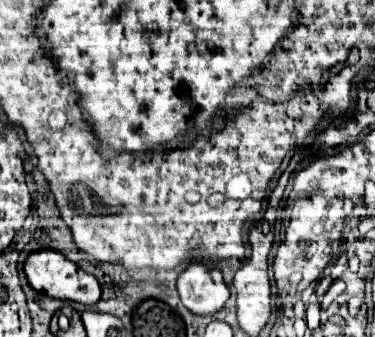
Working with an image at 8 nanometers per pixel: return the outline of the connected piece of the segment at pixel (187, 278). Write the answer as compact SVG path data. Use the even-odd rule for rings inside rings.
M192 262L178 276L178 294L182 304L196 316L216 316L230 298L220 270L200 262Z

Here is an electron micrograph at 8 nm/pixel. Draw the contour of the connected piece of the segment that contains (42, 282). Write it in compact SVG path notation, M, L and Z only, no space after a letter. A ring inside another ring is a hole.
M40 250L40 252L30 254L26 264L24 264L24 272L26 272L28 284L34 290L46 292L52 298L72 300L72 302L80 302L84 306L94 306L100 300L100 294L102 294L100 284L92 274L86 274L74 262L70 262L68 258L64 258L62 254L58 254L54 250Z

